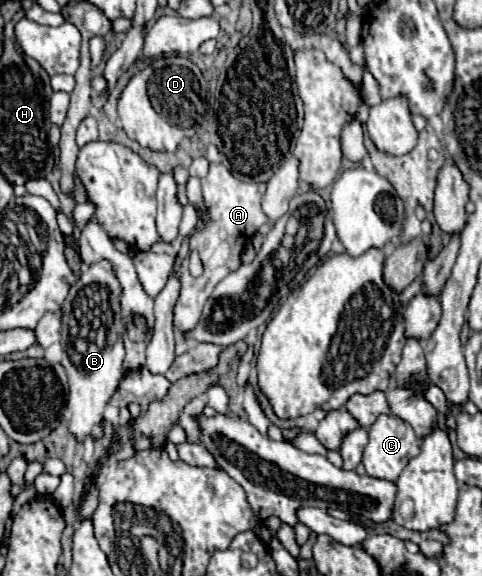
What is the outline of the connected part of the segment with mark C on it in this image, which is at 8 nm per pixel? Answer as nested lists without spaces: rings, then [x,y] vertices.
[[[380,415],[376,419],[376,423],[368,429],[368,433],[370,433],[370,443],[364,449],[362,463],[366,467],[366,473],[372,477],[378,477],[378,479],[388,479],[388,481],[398,479],[398,475],[402,473],[406,463],[414,455],[418,455],[420,445],[422,445],[422,441],[414,435],[412,427],[406,421],[398,419],[396,415]]]

